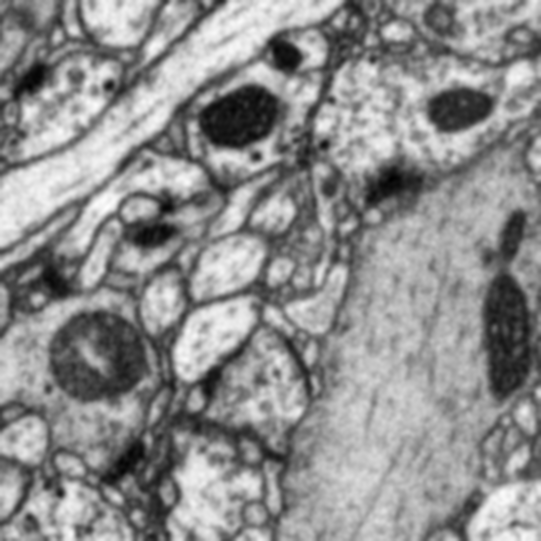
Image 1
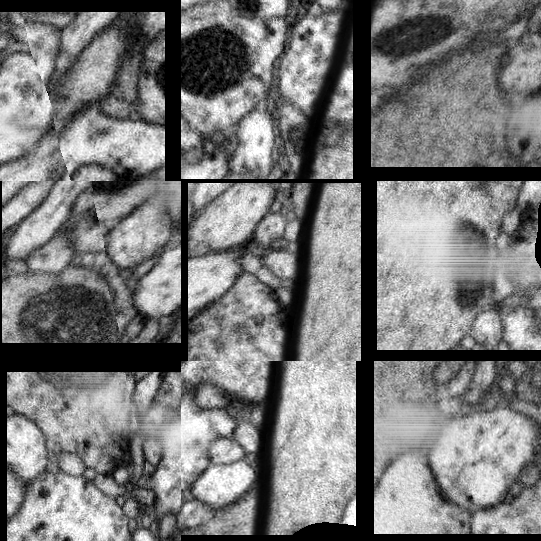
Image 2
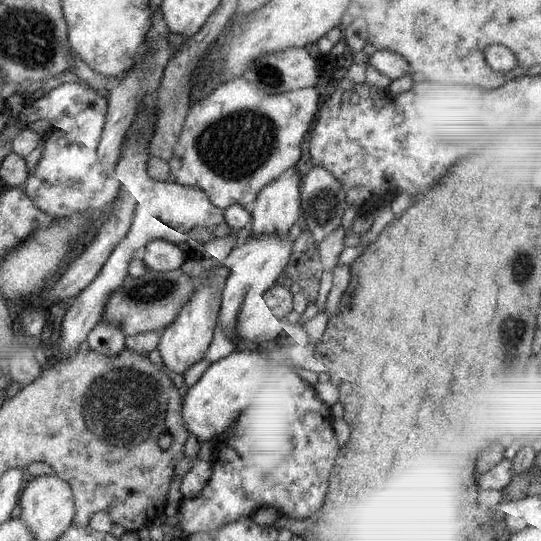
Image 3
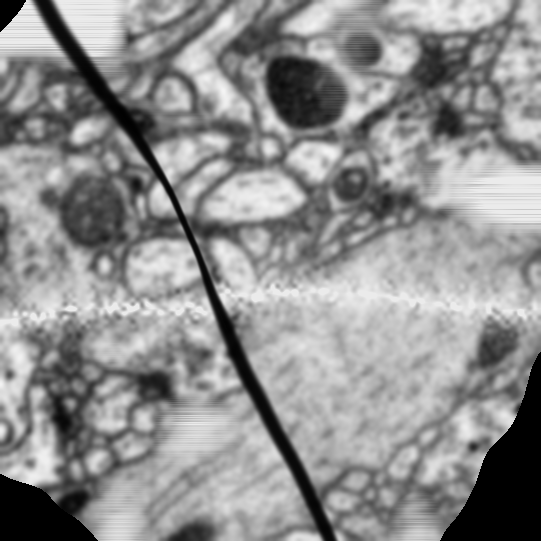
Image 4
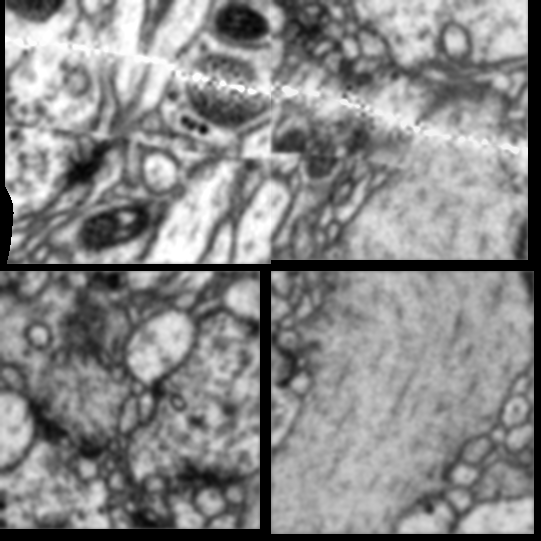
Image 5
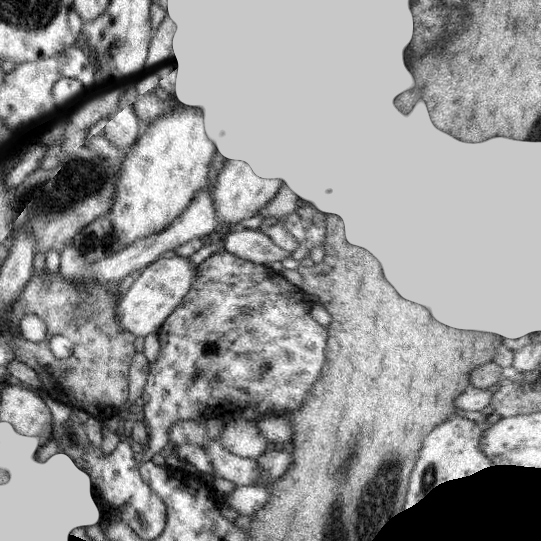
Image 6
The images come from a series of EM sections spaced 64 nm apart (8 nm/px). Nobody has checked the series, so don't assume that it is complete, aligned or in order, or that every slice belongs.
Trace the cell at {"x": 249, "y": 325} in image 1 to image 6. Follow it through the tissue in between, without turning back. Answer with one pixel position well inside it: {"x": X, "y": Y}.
{"x": 162, "y": 286}

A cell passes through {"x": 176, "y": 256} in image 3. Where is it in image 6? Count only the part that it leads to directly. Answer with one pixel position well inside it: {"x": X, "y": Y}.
{"x": 121, "y": 123}

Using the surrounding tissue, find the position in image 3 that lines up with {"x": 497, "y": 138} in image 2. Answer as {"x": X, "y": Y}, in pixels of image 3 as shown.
{"x": 533, "y": 233}

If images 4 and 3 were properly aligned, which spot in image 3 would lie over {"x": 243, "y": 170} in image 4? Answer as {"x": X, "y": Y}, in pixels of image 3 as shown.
{"x": 228, "y": 252}

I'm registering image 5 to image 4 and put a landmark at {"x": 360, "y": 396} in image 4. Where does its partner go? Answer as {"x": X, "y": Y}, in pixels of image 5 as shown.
{"x": 448, "y": 383}

